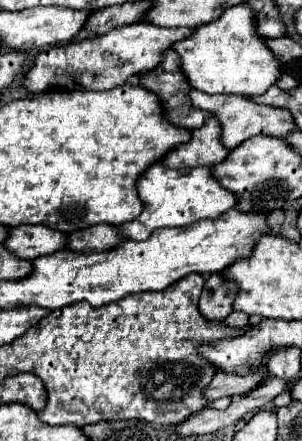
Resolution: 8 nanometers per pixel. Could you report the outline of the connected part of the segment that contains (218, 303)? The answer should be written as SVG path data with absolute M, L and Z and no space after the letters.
M210 275L202 289L198 309L208 321L222 321L230 315L236 293L238 289L234 283L222 279L220 275Z

